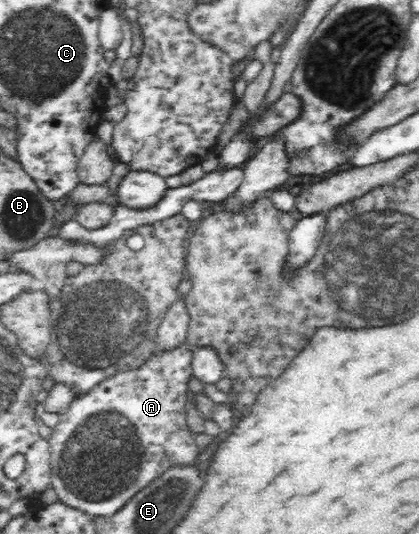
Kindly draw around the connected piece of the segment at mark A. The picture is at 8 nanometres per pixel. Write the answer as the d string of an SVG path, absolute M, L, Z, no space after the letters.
M181 342L172 348L159 348L150 354L147 361L144 361L137 369L119 370L116 374L97 382L97 385L94 385L93 389L76 396L66 409L66 412L60 415L60 421L55 425L51 437L48 439L51 448L52 487L60 503L74 509L74 511L86 513L86 515L93 518L110 516L118 509L121 509L122 505L125 505L125 502L129 501L139 490L147 487L147 485L151 485L152 481L157 479L159 474L162 474L169 466L197 462L198 450L197 446L195 446L195 437L193 437L193 432L191 432L189 423L187 423L187 403L192 398L187 383L194 376L193 368L191 367L191 363L193 363L193 351L194 347L191 347L186 342Z

